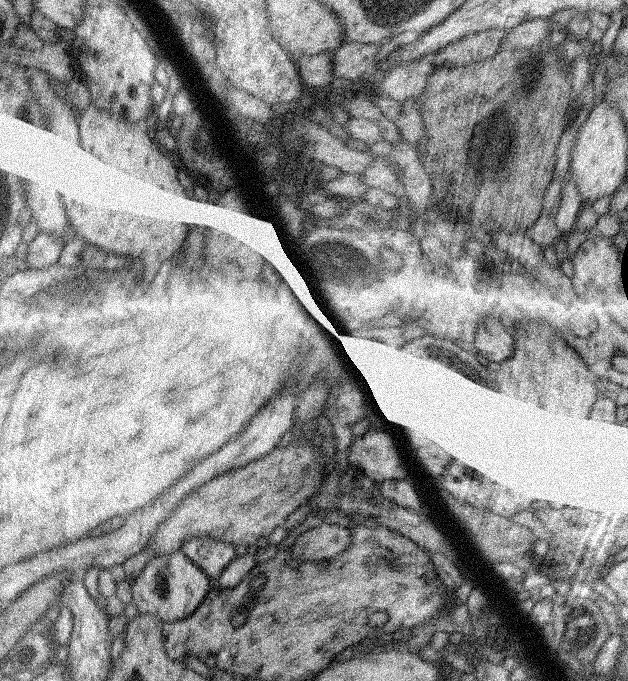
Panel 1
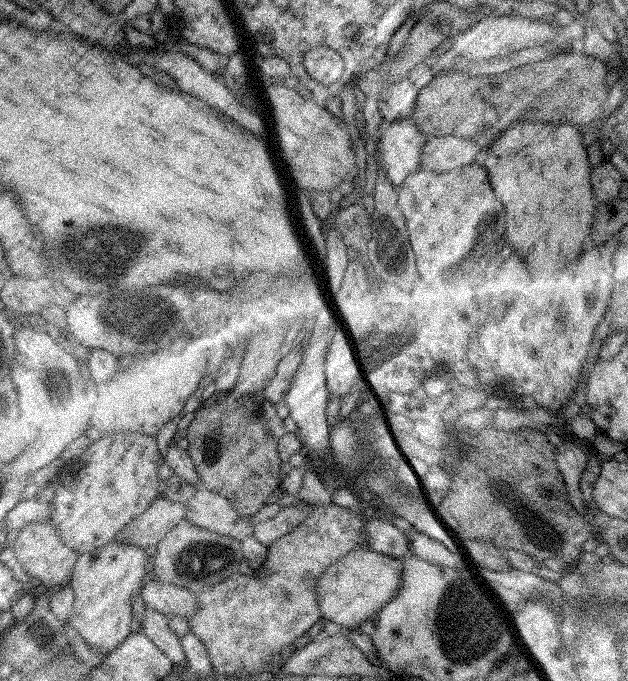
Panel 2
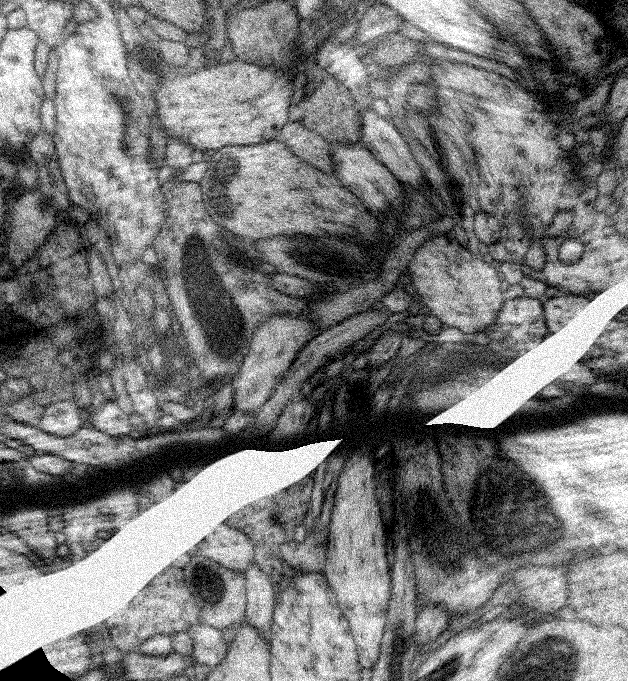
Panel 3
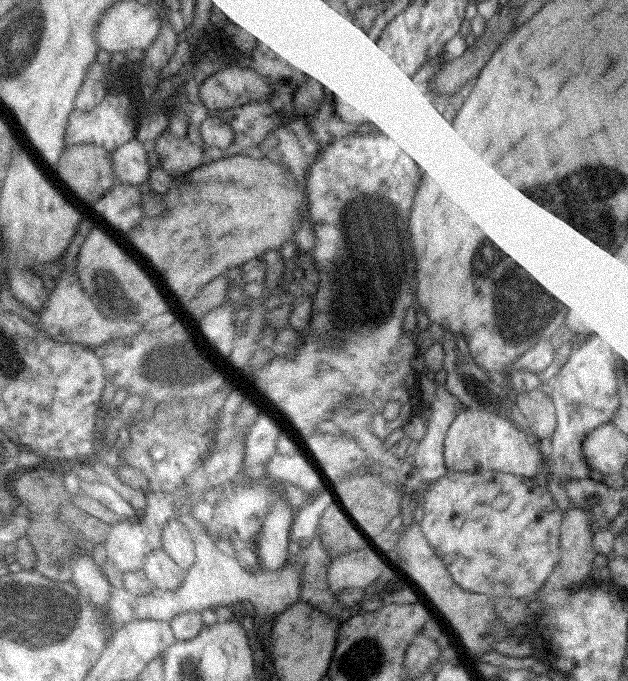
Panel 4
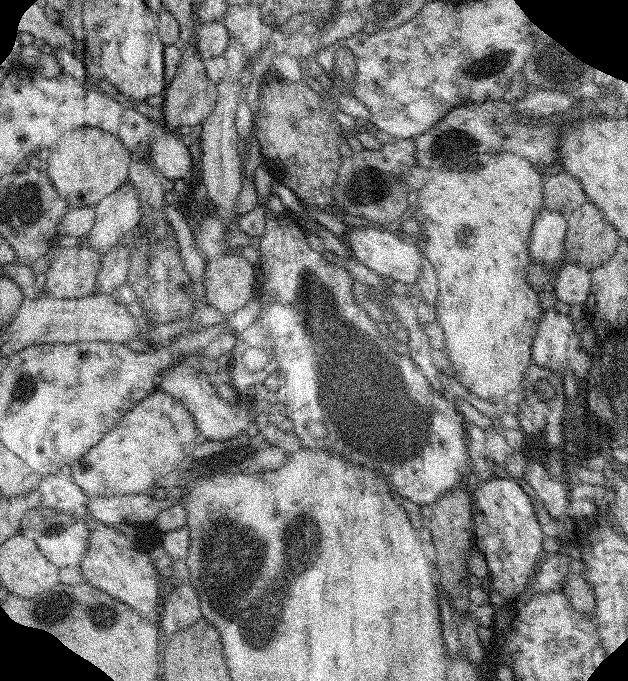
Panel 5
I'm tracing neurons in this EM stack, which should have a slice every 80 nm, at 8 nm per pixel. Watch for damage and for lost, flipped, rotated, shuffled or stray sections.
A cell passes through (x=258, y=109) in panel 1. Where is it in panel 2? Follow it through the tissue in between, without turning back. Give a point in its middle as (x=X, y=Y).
(x=288, y=519)

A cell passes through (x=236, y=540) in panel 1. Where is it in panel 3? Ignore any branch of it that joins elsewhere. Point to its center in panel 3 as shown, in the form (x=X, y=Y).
(x=461, y=292)

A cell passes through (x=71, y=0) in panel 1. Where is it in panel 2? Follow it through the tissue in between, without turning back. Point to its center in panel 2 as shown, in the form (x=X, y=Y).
(x=27, y=512)

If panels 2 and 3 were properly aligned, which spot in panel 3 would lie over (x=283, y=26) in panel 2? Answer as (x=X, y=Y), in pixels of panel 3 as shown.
(x=531, y=242)

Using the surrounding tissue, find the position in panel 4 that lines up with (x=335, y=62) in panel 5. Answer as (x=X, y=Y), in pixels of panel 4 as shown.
(x=71, y=452)

